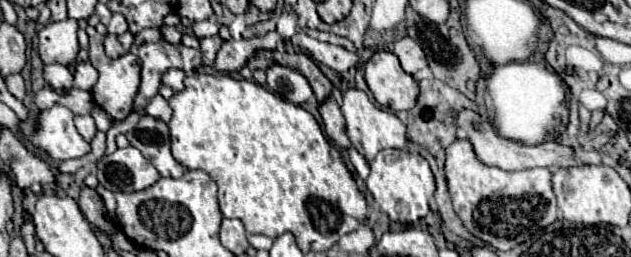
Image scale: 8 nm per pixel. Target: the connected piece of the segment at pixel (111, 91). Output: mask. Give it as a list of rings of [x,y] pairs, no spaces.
[[[92,26],[86,28],[88,32],[88,38],[90,38],[90,48],[88,48],[88,62],[98,70],[98,82],[94,84],[94,88],[90,90],[92,92],[92,98],[94,102],[104,108],[112,118],[116,120],[124,120],[128,114],[130,114],[130,104],[138,92],[138,86],[140,86],[140,62],[138,62],[138,56],[136,54],[126,54],[126,56],[120,56],[116,60],[110,60],[106,54],[104,54],[104,36],[100,36]]]

